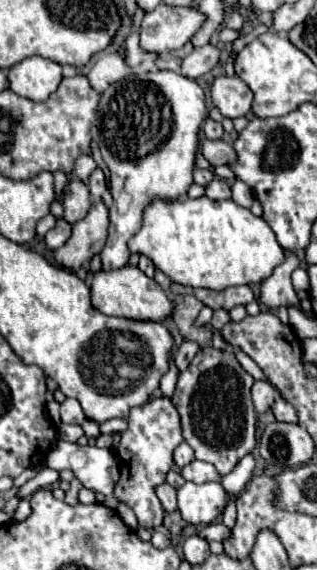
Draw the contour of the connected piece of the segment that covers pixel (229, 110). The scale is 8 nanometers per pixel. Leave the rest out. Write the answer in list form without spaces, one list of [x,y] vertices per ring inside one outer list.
[[[223,75],[213,81],[211,101],[221,111],[223,117],[237,119],[245,117],[251,111],[253,93],[241,79],[237,79],[237,75],[235,77]]]

